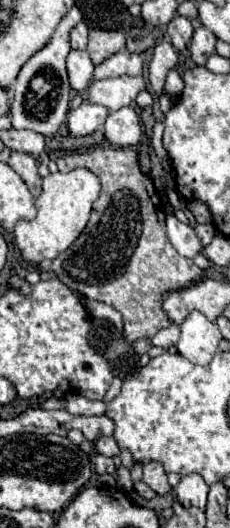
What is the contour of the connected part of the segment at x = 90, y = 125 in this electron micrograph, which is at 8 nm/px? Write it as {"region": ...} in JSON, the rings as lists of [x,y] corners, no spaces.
{"region":[[[84,101],[78,109],[70,111],[68,113],[68,129],[72,135],[90,135],[94,133],[102,123],[104,119],[108,117],[108,109],[106,107],[100,107],[100,105],[94,105],[94,103],[88,103]]]}

